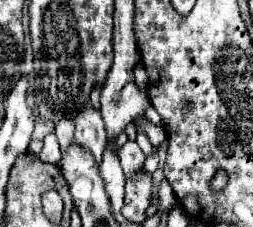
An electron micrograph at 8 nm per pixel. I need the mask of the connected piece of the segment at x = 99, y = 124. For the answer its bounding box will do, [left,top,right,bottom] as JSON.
[74,104,108,164]

